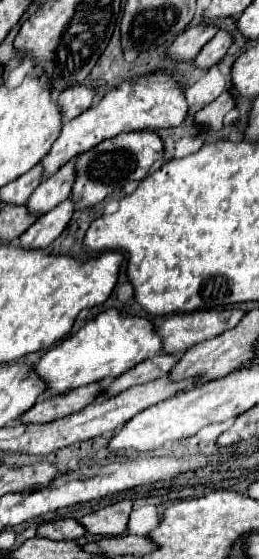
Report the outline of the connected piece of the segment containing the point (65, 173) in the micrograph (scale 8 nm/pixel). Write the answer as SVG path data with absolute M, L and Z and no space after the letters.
M71 159L65 167L61 167L57 173L53 173L51 177L47 177L47 179L33 191L33 195L31 195L29 201L27 201L27 207L29 207L33 213L47 213L47 211L51 211L55 205L59 205L61 201L65 201L65 199L71 197L71 187L73 187L73 161L77 161L77 159Z

